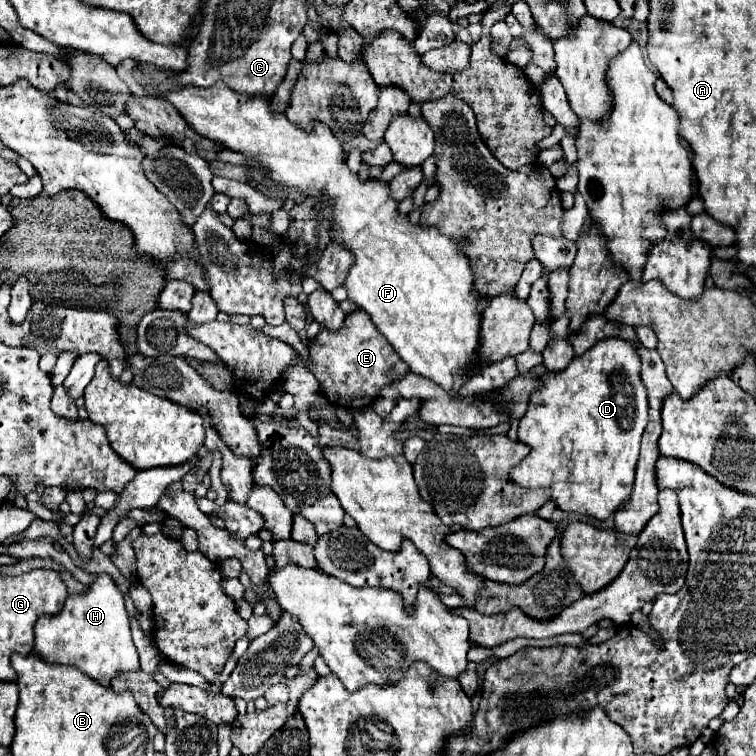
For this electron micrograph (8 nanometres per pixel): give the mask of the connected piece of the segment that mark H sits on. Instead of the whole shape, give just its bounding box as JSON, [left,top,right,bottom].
[35,572,139,686]

